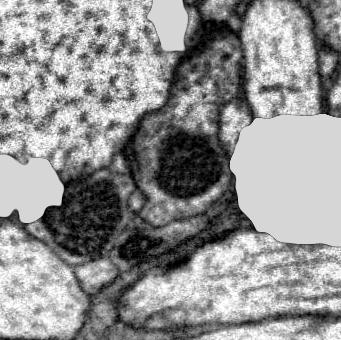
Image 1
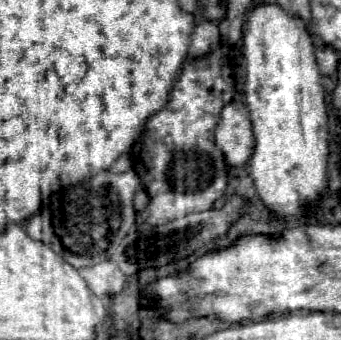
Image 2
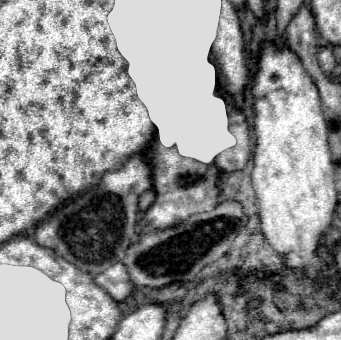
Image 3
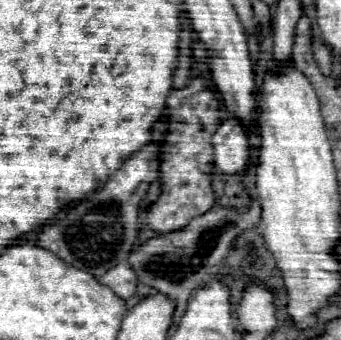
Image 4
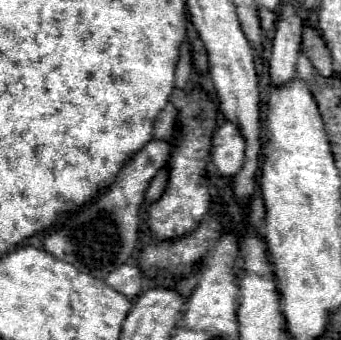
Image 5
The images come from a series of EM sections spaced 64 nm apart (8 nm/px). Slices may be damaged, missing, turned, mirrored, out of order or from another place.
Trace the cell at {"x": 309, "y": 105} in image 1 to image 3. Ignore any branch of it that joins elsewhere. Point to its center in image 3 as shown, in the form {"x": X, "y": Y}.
{"x": 293, "y": 169}

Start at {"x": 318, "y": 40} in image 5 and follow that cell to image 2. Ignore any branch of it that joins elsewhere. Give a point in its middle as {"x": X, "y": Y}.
{"x": 328, "y": 60}

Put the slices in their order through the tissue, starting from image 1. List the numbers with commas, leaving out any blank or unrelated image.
1, 2, 3, 4, 5

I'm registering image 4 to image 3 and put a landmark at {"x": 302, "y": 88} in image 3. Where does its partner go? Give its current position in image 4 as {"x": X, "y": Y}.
{"x": 302, "y": 88}

